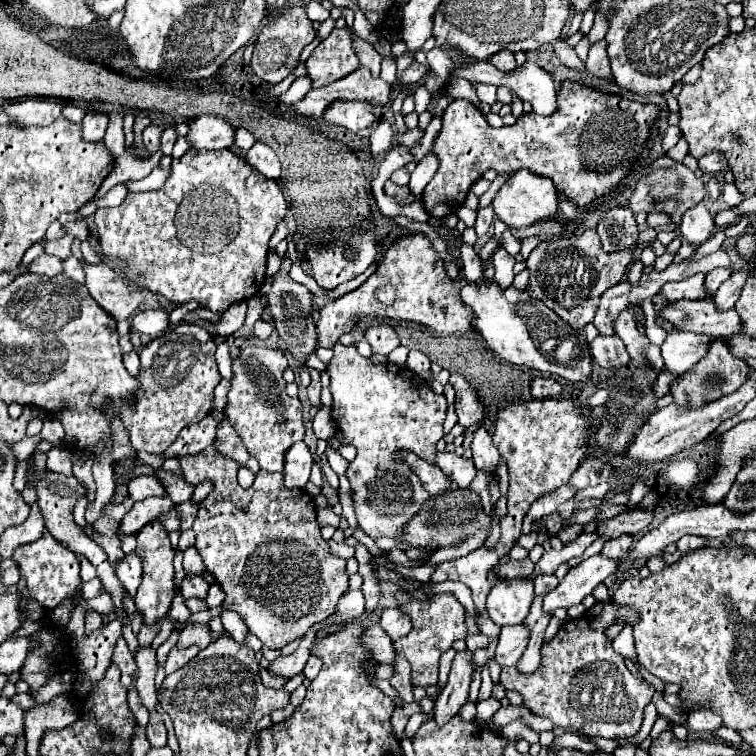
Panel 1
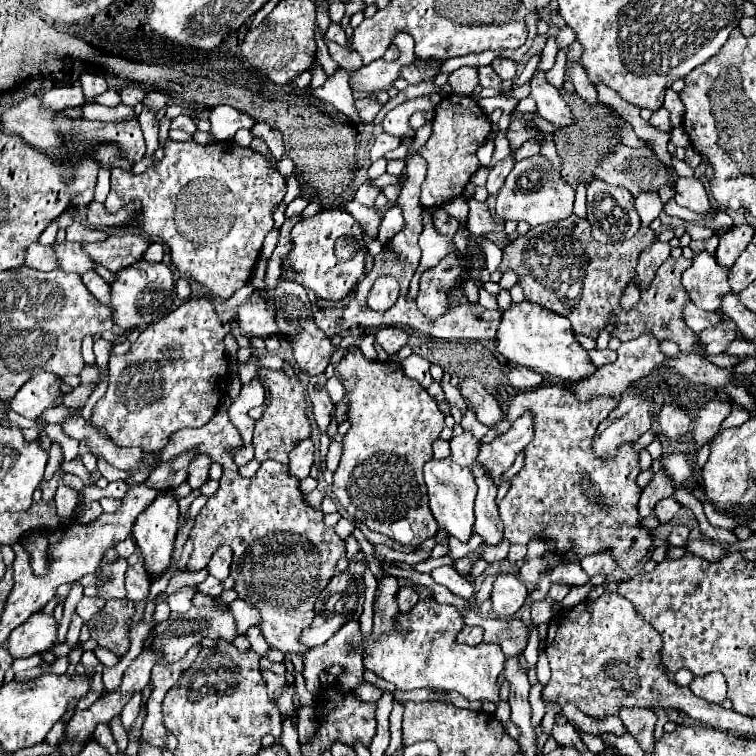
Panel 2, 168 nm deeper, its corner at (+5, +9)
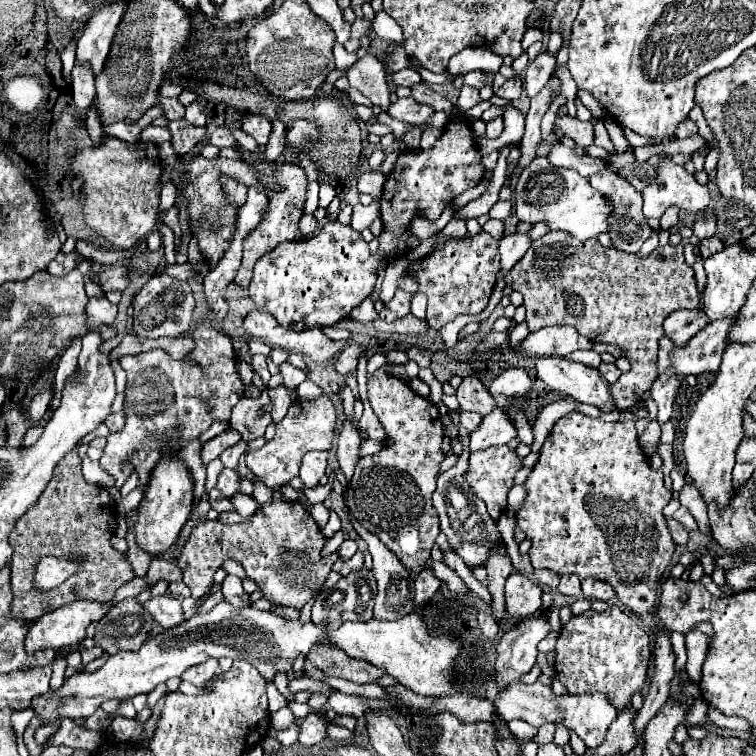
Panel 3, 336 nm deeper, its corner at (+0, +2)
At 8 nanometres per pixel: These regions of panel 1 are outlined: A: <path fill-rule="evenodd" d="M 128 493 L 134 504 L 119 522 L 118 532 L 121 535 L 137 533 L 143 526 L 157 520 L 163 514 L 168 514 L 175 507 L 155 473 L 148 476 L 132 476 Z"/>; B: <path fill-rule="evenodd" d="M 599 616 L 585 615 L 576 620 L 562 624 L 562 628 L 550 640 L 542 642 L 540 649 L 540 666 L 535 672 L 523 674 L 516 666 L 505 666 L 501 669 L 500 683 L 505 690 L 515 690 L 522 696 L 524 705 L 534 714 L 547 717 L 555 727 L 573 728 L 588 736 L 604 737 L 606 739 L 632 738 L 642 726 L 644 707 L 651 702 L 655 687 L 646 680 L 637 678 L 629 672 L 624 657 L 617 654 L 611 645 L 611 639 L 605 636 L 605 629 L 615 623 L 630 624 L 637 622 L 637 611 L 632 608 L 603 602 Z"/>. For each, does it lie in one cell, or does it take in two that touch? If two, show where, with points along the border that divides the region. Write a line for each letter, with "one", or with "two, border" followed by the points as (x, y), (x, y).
A: two, border (165, 495), (154, 495), (134, 501)
B: one

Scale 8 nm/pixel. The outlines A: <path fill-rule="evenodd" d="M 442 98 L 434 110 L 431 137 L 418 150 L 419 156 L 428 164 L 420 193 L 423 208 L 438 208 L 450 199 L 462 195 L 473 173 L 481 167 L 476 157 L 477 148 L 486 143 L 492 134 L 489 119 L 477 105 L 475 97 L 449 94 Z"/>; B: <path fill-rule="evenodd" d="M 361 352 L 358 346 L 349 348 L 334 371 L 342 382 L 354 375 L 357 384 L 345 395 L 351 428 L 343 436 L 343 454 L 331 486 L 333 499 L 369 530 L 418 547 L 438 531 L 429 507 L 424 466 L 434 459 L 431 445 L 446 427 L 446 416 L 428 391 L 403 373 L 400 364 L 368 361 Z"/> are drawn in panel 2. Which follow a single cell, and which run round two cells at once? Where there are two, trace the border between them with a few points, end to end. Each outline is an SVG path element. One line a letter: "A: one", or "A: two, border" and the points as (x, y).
A: one
B: one

